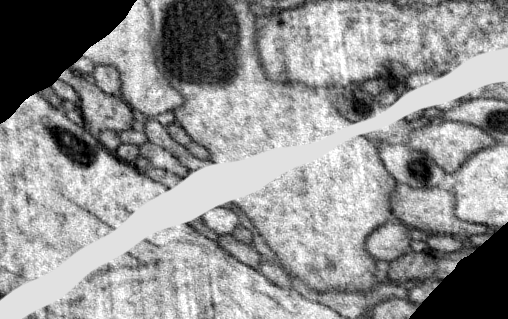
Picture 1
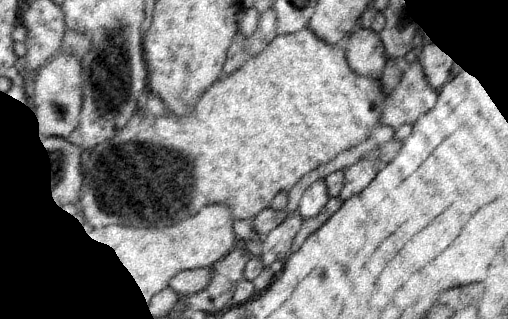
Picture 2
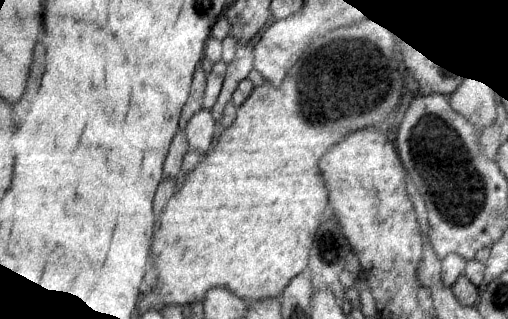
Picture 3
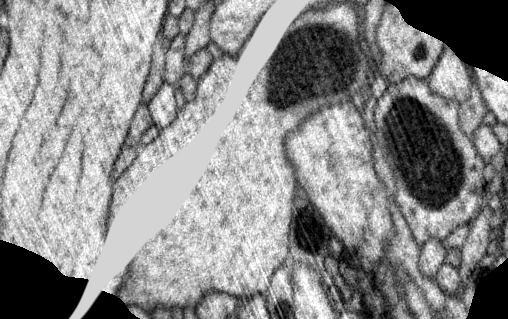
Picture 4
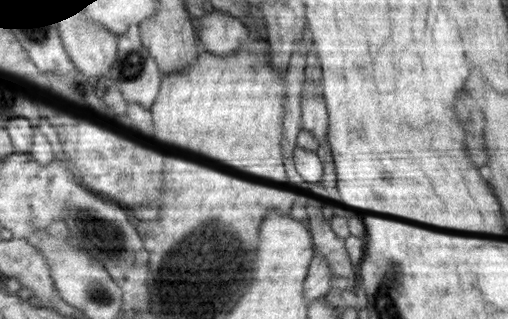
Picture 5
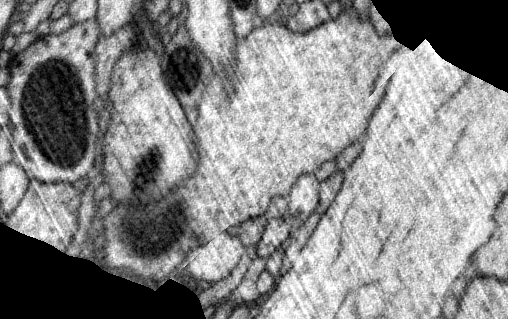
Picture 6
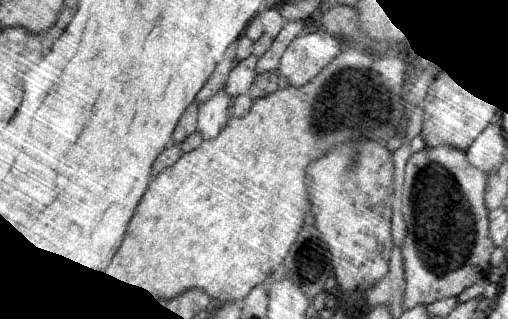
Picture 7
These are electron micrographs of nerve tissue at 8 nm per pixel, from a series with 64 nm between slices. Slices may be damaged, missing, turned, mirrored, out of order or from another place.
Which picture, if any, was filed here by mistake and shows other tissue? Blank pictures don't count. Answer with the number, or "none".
none

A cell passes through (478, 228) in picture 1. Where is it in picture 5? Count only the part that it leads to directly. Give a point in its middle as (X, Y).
(167, 34)

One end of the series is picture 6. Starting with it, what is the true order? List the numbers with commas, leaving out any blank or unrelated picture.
6, 7, 4, 3, 1, 2, 5

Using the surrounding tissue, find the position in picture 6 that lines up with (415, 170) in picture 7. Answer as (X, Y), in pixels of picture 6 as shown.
(84, 161)

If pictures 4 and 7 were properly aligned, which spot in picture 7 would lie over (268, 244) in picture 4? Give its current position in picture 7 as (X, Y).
(261, 259)

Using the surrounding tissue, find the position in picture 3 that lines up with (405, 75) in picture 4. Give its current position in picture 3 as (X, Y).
(431, 93)

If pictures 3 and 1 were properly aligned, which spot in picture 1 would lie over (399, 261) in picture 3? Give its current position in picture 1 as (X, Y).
(384, 29)

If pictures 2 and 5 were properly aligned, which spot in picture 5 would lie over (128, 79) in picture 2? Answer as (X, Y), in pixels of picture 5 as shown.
(113, 223)

